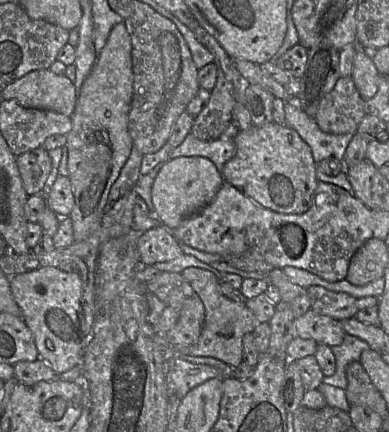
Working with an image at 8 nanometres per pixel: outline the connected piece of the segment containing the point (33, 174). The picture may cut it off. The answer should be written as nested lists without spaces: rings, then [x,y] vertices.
[[[42,146],[16,156],[16,165],[28,195],[42,194],[51,170],[48,151]]]

